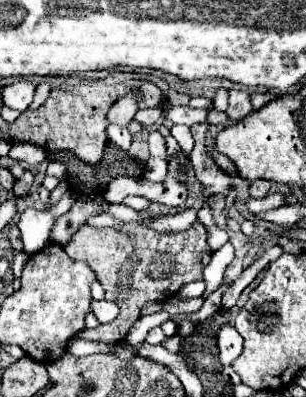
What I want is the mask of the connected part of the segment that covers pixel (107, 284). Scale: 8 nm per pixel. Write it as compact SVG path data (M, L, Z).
M132 221L130 233L122 233L114 227L96 229L84 225L80 231L76 231L76 235L72 235L66 251L72 259L86 261L90 265L106 291L106 301L112 301L120 307L120 313L114 321L100 323L94 329L78 331L74 339L68 341L66 349L70 349L78 339L106 345L120 343L132 323L138 319L144 303L166 301L168 297L176 295L184 283L200 281L202 269L206 263L210 263L212 257L212 247L208 245L208 229L200 221L180 233L158 233L148 225L148 221Z

